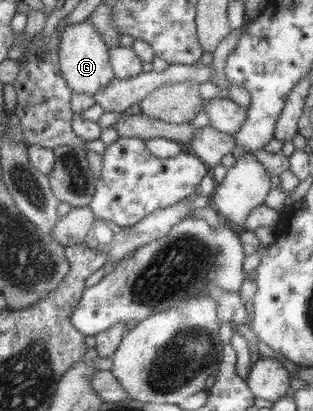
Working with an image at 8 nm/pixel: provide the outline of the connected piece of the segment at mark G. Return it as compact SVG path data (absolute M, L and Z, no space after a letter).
M89 18L75 24L65 24L63 31L58 32L60 45L58 45L58 61L61 76L65 79L72 93L93 95L110 83L113 71L109 62L108 47L102 41L100 32Z

